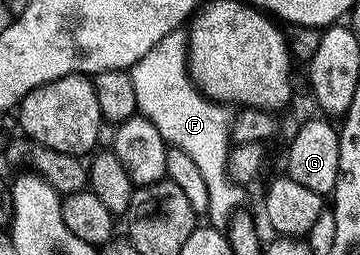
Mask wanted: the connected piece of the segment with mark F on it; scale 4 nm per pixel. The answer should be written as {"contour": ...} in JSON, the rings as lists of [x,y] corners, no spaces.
{"contour":[[[180,28],[169,32],[165,40],[157,40],[129,73],[137,95],[137,111],[154,124],[168,147],[185,152],[197,163],[205,188],[209,191],[209,208],[205,218],[216,230],[226,231],[235,213],[244,205],[244,187],[238,186],[229,176],[227,161],[232,148],[232,111],[224,103],[207,98],[195,87],[187,69],[188,31]]]}

